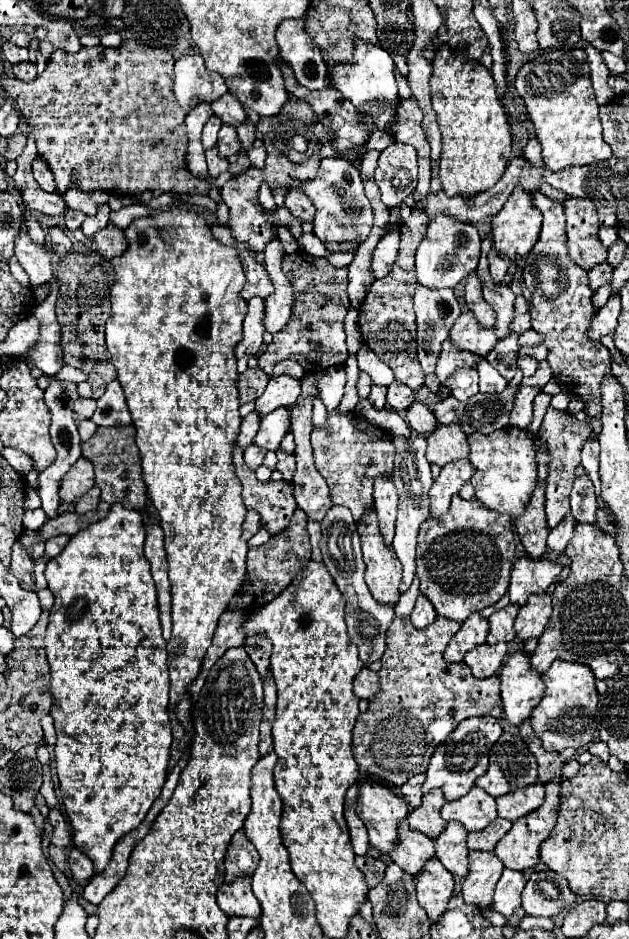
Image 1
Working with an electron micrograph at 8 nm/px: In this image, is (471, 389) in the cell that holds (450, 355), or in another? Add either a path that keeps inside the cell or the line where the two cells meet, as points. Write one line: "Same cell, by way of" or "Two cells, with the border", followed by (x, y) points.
Two cells, with the border (443, 385), (446, 382), (446, 379), (458, 368), (476, 369)

